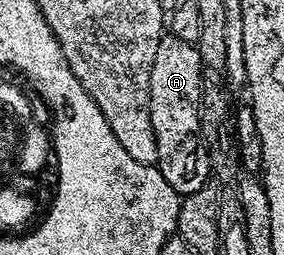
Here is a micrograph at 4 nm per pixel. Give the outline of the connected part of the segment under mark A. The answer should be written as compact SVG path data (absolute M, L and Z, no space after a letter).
M171 34L163 35L160 46L156 46L156 62L152 66L150 79L150 113L152 114L152 130L156 134L156 150L158 151L157 167L162 175L162 182L170 191L177 192L179 197L192 194L196 190L207 187L211 179L210 159L206 146L202 143L202 73L204 65L198 53L197 43L184 41Z

